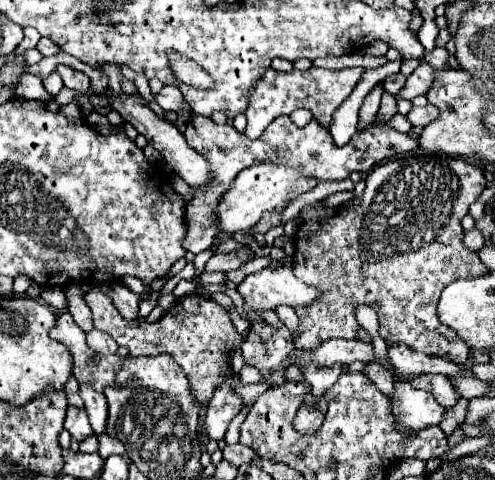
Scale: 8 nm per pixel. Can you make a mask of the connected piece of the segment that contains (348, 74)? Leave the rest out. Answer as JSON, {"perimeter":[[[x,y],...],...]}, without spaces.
{"perimeter":[[[269,68],[263,78],[257,82],[255,90],[251,92],[249,106],[245,110],[247,116],[247,130],[245,134],[255,140],[263,134],[263,130],[283,114],[291,114],[297,108],[307,108],[313,112],[315,120],[329,128],[333,112],[347,100],[347,96],[355,90],[357,82],[363,76],[363,68],[343,68],[343,70],[319,70],[319,68],[309,68],[305,72],[301,70],[291,70],[291,72],[277,72]]]}

